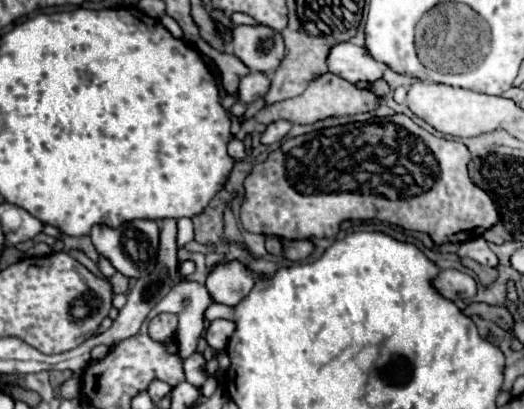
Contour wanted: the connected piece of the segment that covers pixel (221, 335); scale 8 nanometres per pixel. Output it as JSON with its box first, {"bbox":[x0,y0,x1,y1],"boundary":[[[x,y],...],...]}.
{"bbox":[205,319,233,351],"boundary":[[[217,319],[217,321],[211,321],[205,339],[213,351],[223,351],[231,335],[233,335],[233,321]]]}

